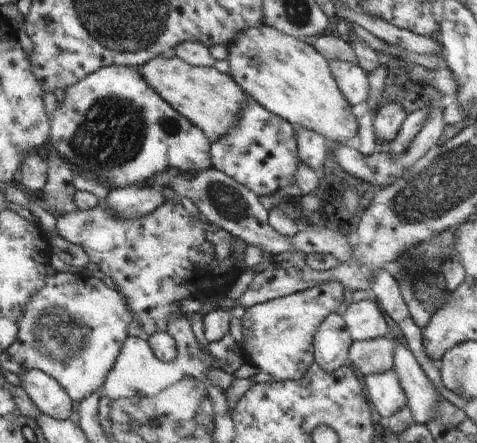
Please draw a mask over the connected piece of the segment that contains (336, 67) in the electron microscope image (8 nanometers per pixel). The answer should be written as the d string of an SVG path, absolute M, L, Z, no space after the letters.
M329 60L327 66L329 66L331 76L337 80L339 90L343 92L343 96L347 98L351 106L367 100L369 82L367 82L367 74L363 72L363 68L345 60Z

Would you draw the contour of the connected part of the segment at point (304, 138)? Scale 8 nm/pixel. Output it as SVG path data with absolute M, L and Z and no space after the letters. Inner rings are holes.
M295 128L295 140L297 140L297 154L299 162L305 164L315 172L315 176L321 176L325 172L323 162L327 156L327 150L323 146L323 136L305 130L305 128Z

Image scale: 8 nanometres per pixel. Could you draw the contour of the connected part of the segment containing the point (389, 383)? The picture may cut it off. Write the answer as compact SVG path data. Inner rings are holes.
M393 368L383 374L365 376L363 380L365 380L369 404L373 410L377 410L377 414L383 420L391 418L395 412L399 412L407 404L407 396L405 396Z

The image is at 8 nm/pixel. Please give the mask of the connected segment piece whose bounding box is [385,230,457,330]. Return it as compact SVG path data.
M445 230L445 232L439 232L435 236L431 236L429 240L423 240L419 244L413 244L409 248L405 248L395 260L391 260L385 270L391 274L391 278L395 280L397 288L399 288L399 294L403 298L403 302L407 304L407 310L413 318L413 322L423 330L433 312L437 310L437 304L441 302L441 298L445 296L447 288L445 288L445 278L441 274L441 266L455 260L457 258L457 250L455 250L455 230Z

